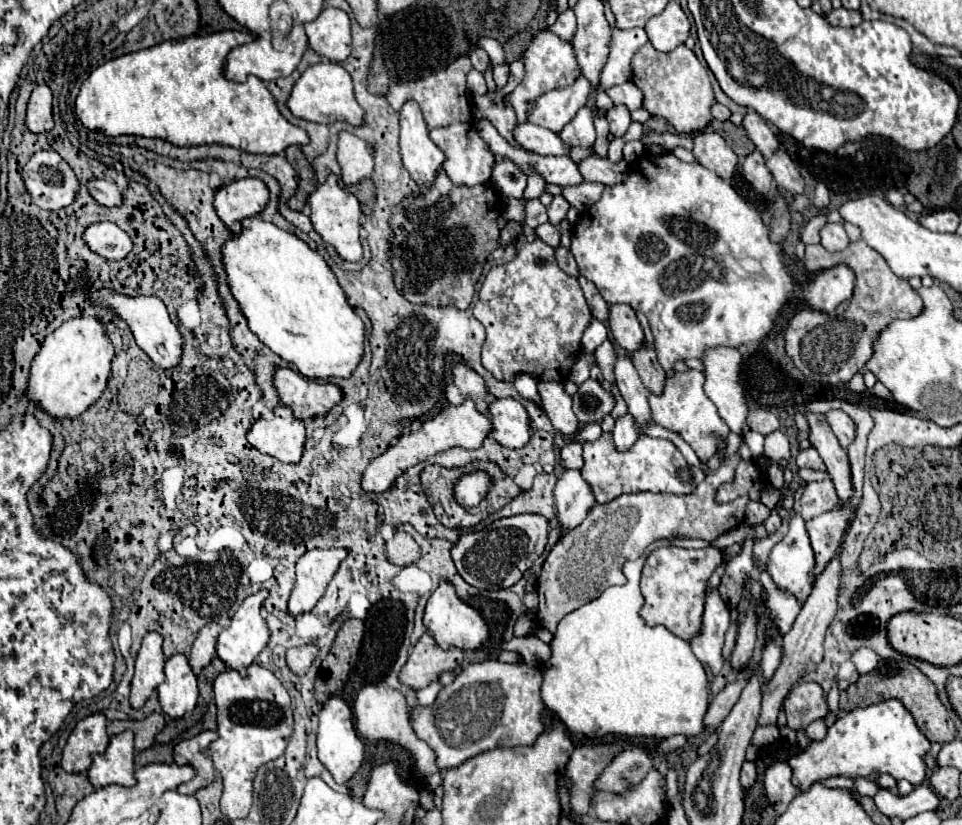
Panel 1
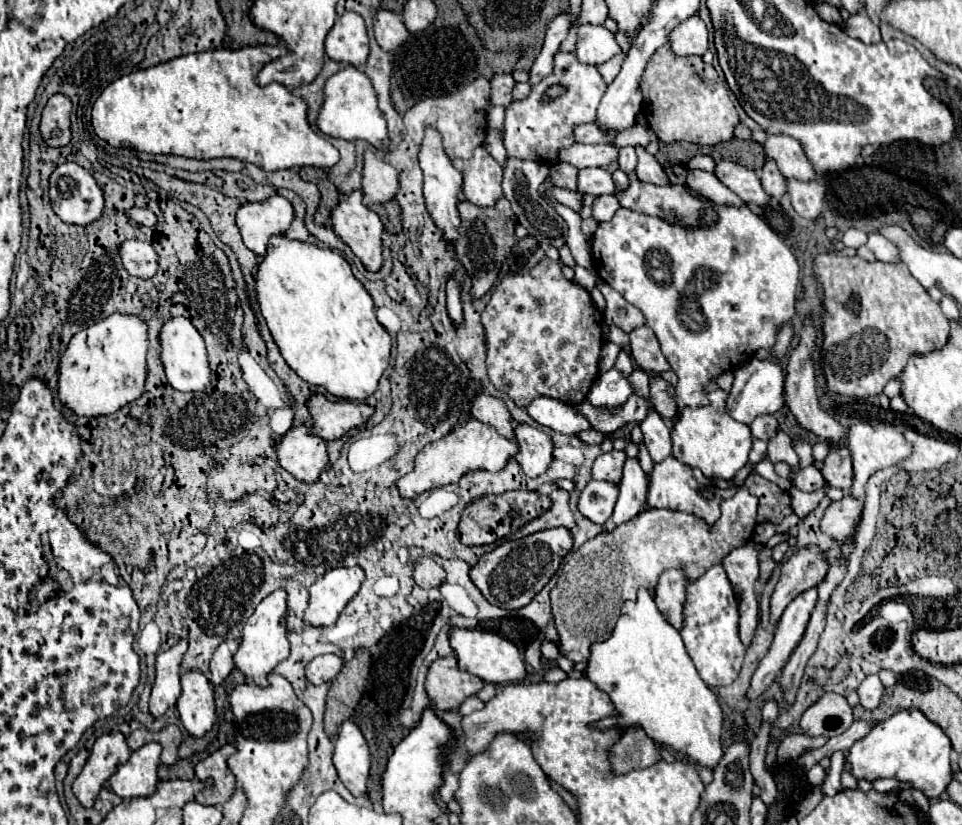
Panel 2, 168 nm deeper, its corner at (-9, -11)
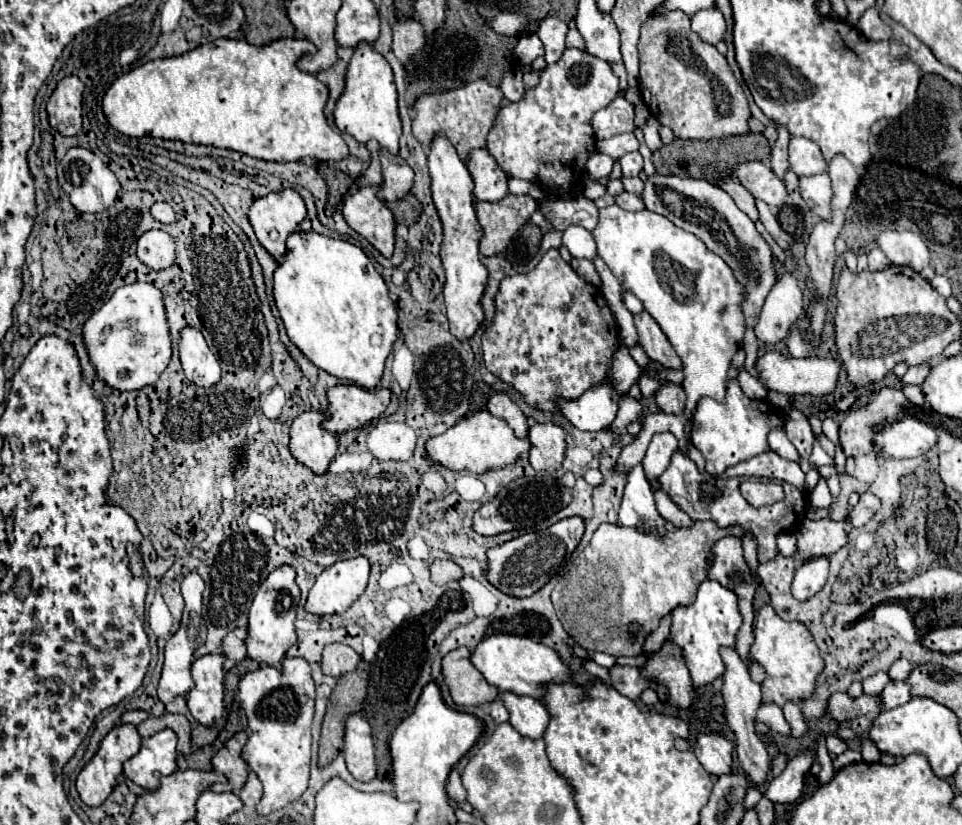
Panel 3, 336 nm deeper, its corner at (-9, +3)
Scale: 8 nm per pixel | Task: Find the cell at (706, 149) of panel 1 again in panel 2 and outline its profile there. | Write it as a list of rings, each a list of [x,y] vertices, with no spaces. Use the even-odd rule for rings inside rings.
[[[721,160],[715,168],[715,174],[745,204],[765,208],[771,202],[771,196],[763,190],[763,186],[759,182],[759,176],[753,170],[741,166],[741,164],[729,162],[729,160]]]

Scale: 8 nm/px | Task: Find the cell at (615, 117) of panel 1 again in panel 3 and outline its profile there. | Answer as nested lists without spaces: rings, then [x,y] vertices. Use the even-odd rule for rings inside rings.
[[[635,150],[635,152],[627,152],[623,158],[619,158],[621,168],[623,168],[623,176],[637,176],[643,170],[643,156]]]

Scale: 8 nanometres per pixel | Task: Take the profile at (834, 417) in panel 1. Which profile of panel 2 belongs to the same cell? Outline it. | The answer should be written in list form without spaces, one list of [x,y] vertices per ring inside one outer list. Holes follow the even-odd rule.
[[[859,422],[859,424],[851,426],[851,430],[849,430],[849,450],[851,450],[851,456],[853,456],[853,470],[855,470],[855,482],[851,486],[853,496],[865,494],[863,486],[869,480],[871,474],[875,474],[881,468],[895,466],[895,464],[903,462],[913,452],[911,446],[909,446],[909,440],[903,436],[903,432],[895,430],[893,426],[871,426],[867,422]]]

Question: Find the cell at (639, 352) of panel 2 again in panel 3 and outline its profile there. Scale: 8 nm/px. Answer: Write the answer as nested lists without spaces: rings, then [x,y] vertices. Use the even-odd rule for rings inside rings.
[[[639,312],[635,314],[635,326],[639,334],[639,346],[645,350],[645,354],[665,366],[665,368],[681,368],[681,360],[675,354],[673,346],[669,344],[667,336],[661,332],[659,324],[649,316],[649,312]]]

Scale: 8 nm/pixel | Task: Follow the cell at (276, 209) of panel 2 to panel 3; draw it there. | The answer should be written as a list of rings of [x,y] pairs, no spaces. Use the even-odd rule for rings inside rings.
[[[291,188],[255,198],[249,208],[249,222],[255,236],[271,256],[281,256],[281,252],[285,252],[287,236],[299,228],[305,216],[303,198]]]

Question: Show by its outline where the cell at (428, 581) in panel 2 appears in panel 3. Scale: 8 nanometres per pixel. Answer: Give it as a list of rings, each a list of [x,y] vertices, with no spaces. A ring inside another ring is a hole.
[[[433,560],[429,562],[429,574],[435,584],[447,584],[453,580],[459,580],[463,576],[463,570],[453,560]]]

